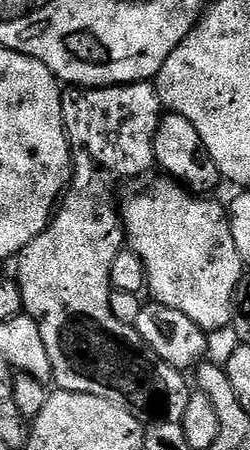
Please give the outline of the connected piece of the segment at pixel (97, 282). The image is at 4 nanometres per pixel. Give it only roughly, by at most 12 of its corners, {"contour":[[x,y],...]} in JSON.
{"contour":[[151,82],[68,87],[71,183],[20,250],[54,387],[147,424],[192,389],[109,310]]}

